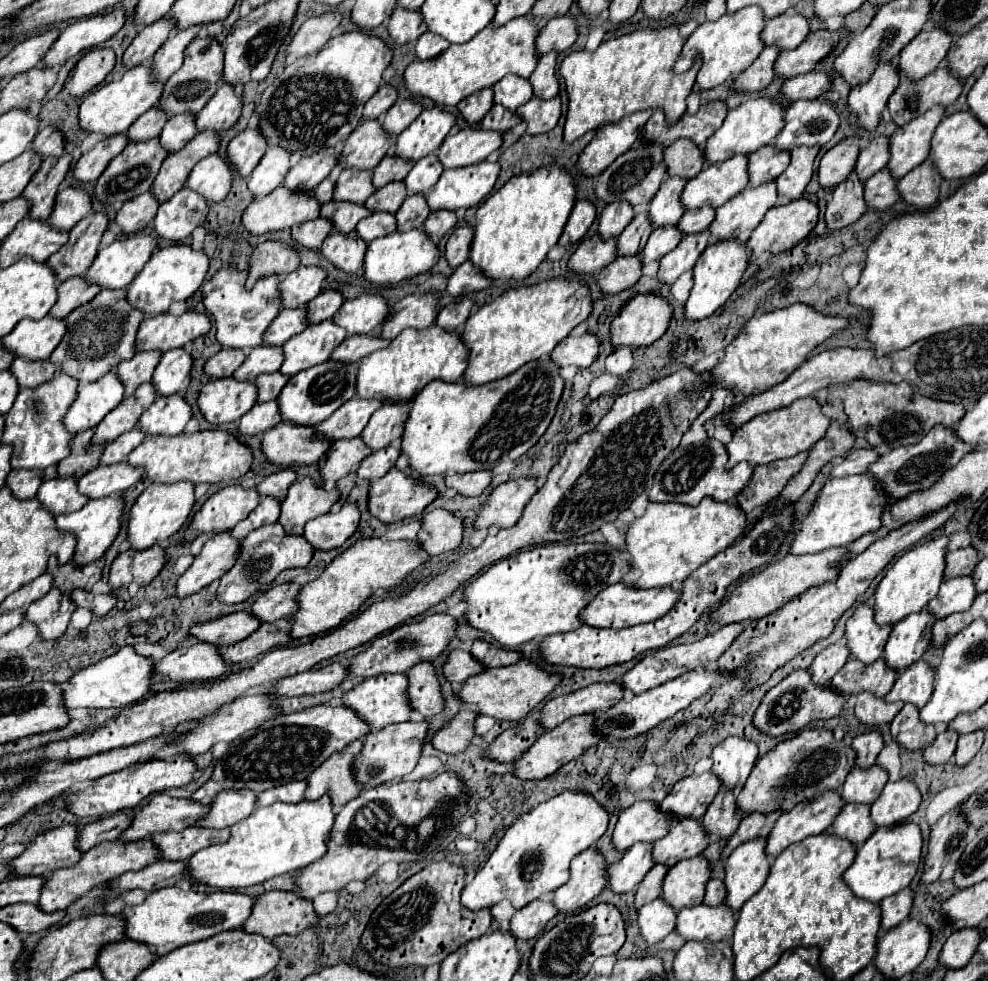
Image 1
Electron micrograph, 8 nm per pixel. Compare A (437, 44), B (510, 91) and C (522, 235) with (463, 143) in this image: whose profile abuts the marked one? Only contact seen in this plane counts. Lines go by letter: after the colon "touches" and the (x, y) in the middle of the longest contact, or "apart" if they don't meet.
A: apart
B: apart
C: apart

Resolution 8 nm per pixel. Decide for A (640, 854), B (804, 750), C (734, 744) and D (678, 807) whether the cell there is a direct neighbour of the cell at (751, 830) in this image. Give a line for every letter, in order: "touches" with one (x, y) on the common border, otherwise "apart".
A: apart
B: touches (763, 813)
C: apart
D: apart

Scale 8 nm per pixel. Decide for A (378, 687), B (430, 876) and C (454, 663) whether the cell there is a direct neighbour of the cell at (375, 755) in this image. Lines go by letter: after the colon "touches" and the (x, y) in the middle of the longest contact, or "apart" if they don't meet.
A: touches (388, 725)
B: apart
C: apart

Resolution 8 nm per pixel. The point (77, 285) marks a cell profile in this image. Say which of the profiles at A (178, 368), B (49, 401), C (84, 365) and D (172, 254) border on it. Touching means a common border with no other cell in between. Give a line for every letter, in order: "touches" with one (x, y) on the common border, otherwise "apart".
A: apart
B: apart
C: touches (83, 304)
D: apart

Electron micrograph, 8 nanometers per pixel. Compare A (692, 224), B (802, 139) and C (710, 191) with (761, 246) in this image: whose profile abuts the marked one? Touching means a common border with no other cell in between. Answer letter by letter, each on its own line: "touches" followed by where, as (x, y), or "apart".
A: apart
B: apart
C: apart

